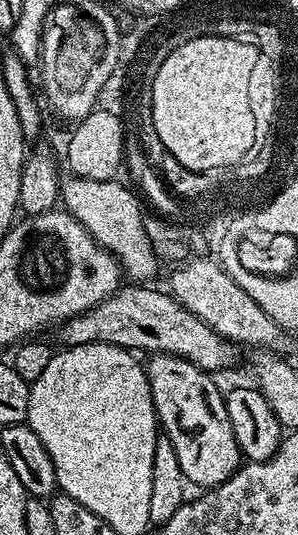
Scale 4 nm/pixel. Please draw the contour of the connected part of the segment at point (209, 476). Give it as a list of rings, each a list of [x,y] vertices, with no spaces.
[[[156,354],[145,363],[146,379],[152,392],[154,410],[158,414],[161,433],[169,438],[180,460],[187,483],[201,488],[219,486],[238,471],[244,455],[228,424],[228,408],[223,387],[213,382],[207,371],[201,370],[175,354]]]

